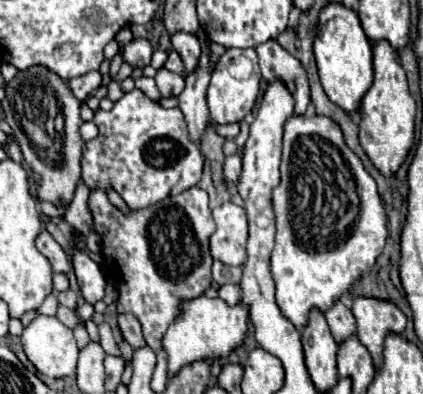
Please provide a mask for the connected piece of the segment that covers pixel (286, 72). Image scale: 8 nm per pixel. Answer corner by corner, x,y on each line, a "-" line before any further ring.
268,40
264,44
258,44
256,54
260,58
260,72
262,76
272,82
272,80
284,80
288,90
292,92
296,100
296,114
304,114
306,106
310,102
310,86
308,86
308,74
302,68
302,64
286,52
282,46
278,46
276,40

